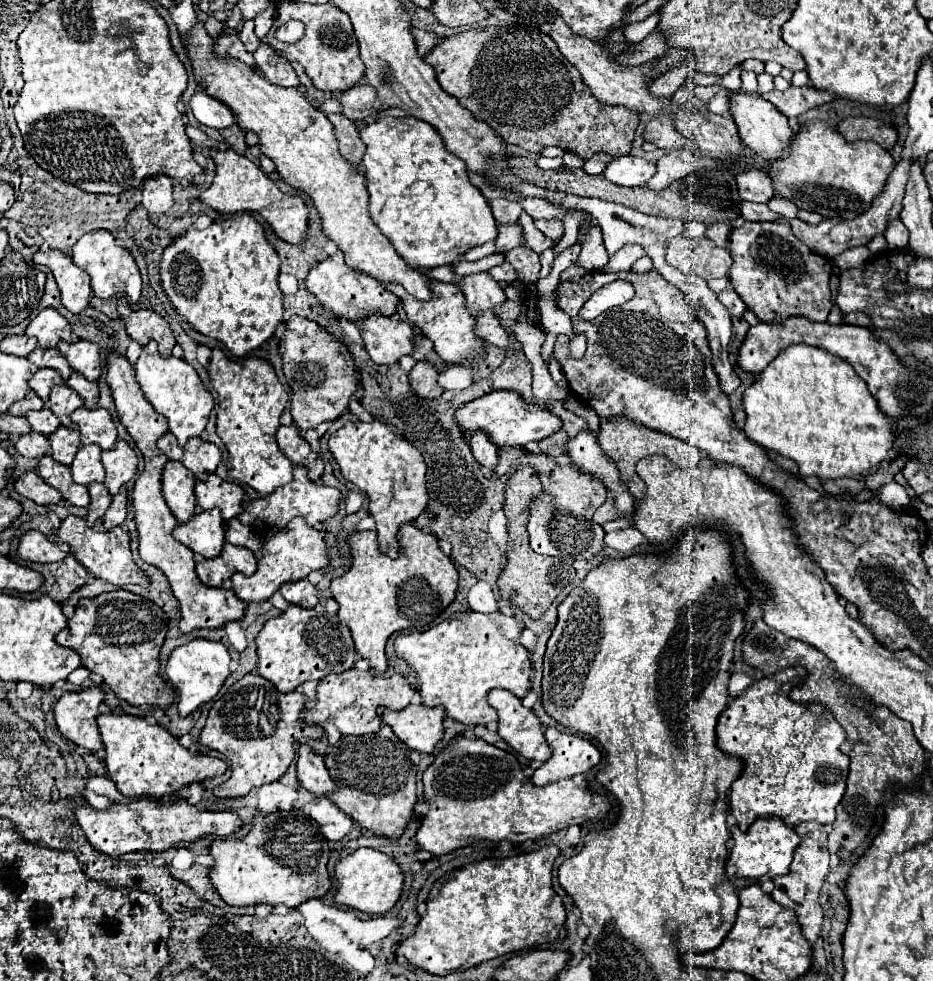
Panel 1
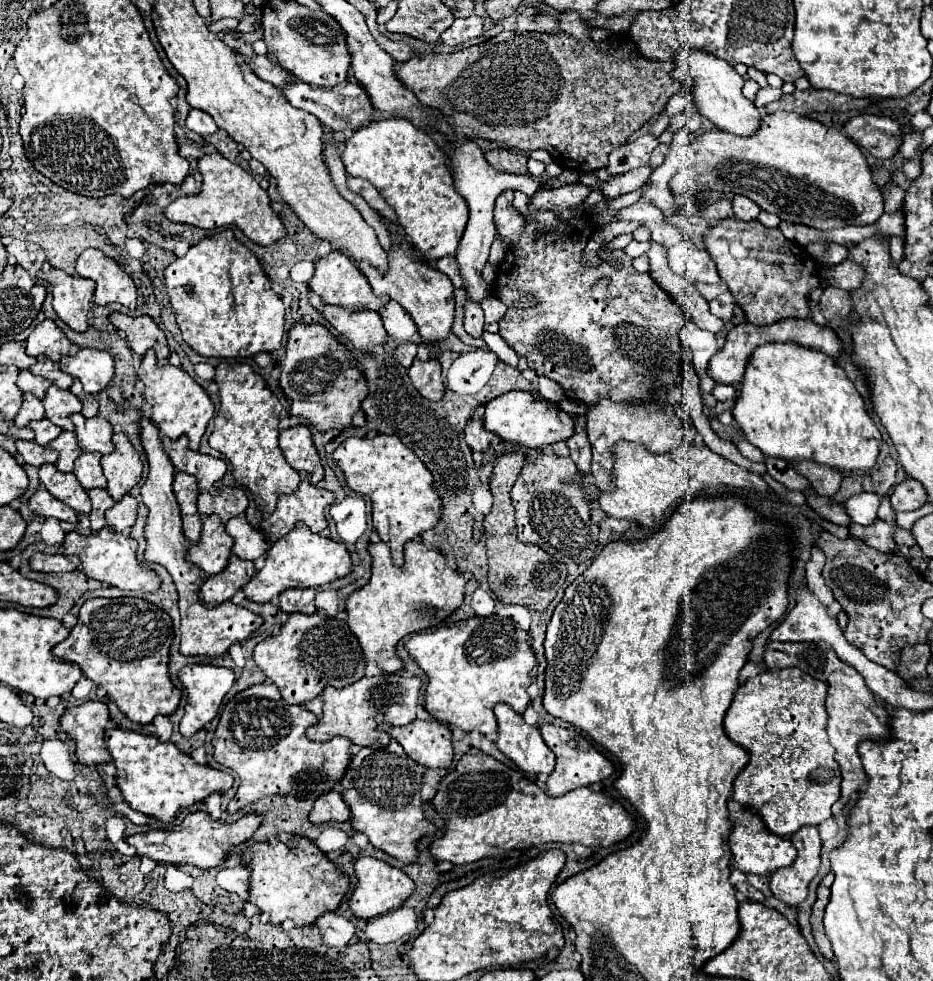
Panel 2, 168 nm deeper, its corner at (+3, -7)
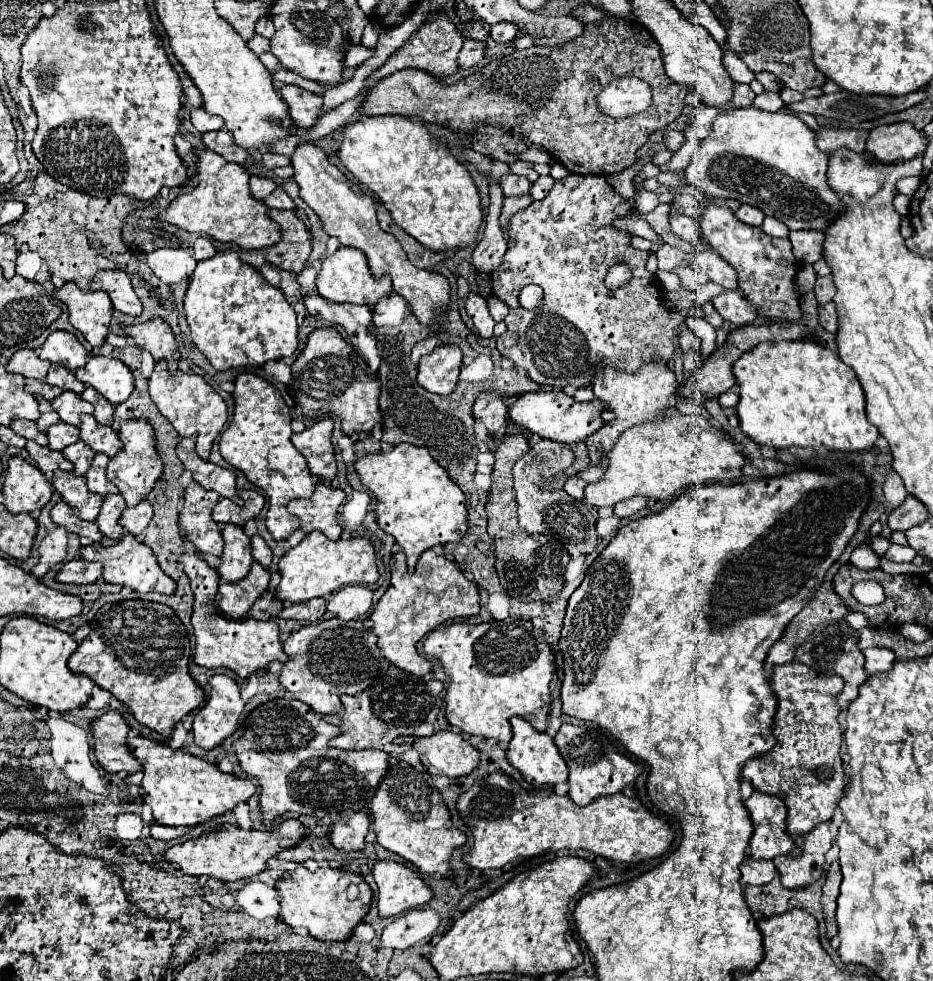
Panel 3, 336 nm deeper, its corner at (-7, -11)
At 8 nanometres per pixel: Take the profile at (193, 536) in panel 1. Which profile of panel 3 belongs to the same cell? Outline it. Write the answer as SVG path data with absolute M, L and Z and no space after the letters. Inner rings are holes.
M224 525L222 529L224 537L224 553L220 557L220 563L216 567L222 581L234 583L248 575L252 565L252 545L250 537L242 531L238 525Z

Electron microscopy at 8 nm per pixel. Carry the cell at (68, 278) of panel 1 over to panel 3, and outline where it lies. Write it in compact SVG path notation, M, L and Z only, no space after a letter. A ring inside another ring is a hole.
M68 281L54 291L54 299L66 303L72 327L78 329L92 347L104 343L112 315L108 293L82 291L74 281Z

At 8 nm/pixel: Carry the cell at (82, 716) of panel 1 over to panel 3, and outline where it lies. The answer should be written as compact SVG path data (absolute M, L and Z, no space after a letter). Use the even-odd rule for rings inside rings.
M116 709L106 711L98 719L90 723L90 731L94 737L96 761L108 773L134 773L140 771L140 763L130 755L126 745L128 725Z

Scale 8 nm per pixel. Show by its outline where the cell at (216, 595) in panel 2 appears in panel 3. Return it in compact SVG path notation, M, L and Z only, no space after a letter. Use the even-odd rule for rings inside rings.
M252 563L250 573L238 583L222 583L218 589L218 607L230 619L242 619L252 603L268 591L270 575L260 563Z

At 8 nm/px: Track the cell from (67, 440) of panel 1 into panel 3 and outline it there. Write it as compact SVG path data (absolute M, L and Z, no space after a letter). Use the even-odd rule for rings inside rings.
M82 441L72 443L72 445L66 447L62 453L64 453L64 457L66 457L68 461L74 463L74 473L76 473L76 475L84 475L84 473L90 469L90 465L92 465L94 451L92 451L86 443L82 443Z

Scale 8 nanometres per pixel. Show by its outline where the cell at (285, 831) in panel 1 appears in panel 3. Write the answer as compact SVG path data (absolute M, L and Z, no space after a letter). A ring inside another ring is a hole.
M302 863L298 867L280 877L276 881L276 891L280 893L280 921L308 929L308 933L322 941L342 941L348 939L352 929L362 921L362 917L370 909L372 889L362 879L362 875L344 871L344 869L332 869L332 867L320 867L314 873L308 871ZM350 887L356 887L356 893Z

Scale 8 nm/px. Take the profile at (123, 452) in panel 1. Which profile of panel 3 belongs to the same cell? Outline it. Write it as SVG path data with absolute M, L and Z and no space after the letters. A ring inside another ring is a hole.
M134 419L126 421L126 423L122 423L122 429L118 435L120 435L120 441L124 443L124 449L116 457L110 459L106 475L120 489L120 493L126 499L126 505L134 507L146 499L146 495L152 491L156 479L162 475L162 461L154 447L154 431L152 431L150 423L134 421Z

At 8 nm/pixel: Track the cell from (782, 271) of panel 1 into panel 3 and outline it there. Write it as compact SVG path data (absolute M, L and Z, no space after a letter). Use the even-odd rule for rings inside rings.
M712 203L700 217L702 233L708 243L718 251L718 255L736 269L738 289L742 295L756 307L758 315L770 321L800 321L800 295L796 291L794 275L800 269L800 263L792 255L790 239L778 239L762 233L760 227L750 227L726 207Z

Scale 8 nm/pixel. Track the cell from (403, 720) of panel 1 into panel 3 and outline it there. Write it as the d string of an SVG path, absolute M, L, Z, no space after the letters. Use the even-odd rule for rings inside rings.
M448 729L416 739L414 747L418 749L422 765L432 775L470 775L480 759L480 753L460 733Z

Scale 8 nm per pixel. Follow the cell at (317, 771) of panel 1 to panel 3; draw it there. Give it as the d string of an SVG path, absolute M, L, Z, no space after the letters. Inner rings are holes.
M364 811L350 813L350 817L344 817L330 825L330 843L336 849L344 851L362 849L368 829L370 829L370 819Z

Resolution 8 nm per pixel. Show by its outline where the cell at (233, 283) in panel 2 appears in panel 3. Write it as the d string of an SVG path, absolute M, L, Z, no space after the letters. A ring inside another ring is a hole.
M234 249L198 261L184 295L184 313L194 345L220 371L246 365L260 367L270 359L294 355L298 347L296 313L284 293L268 285L256 267L240 261Z

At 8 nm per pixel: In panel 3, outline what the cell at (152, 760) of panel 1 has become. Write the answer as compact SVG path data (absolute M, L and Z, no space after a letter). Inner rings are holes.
M140 735L128 739L128 749L142 765L142 801L152 807L154 821L158 821L160 825L194 827L212 819L214 815L230 811L236 803L246 801L256 791L256 785L250 779L240 779L236 775L222 773L208 761L202 761L182 749L172 749Z

